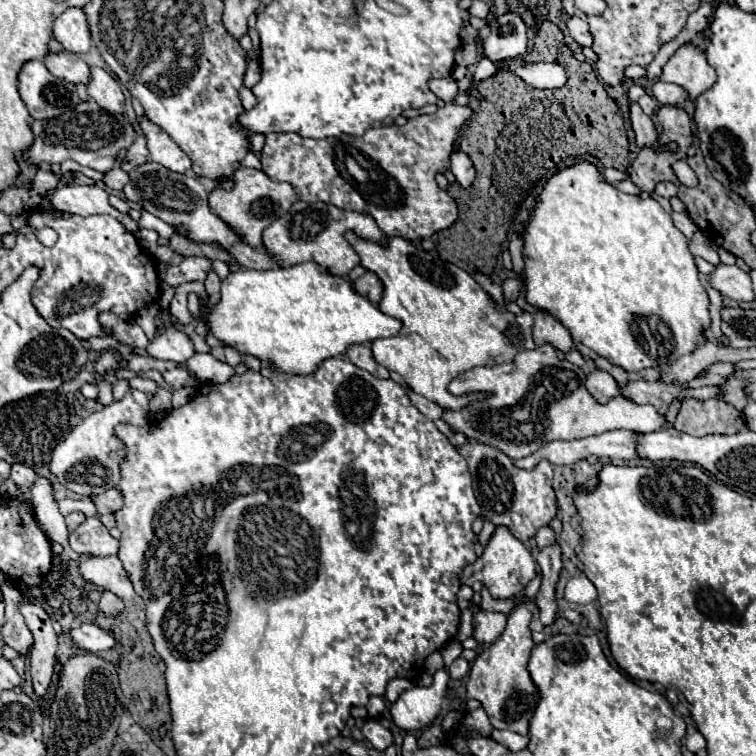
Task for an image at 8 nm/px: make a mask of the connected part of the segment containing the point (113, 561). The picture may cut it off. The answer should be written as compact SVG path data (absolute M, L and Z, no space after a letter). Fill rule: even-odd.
M116 555L86 557L86 559L82 559L78 571L80 571L80 577L84 579L84 583L100 587L100 589L108 589L108 591L116 593L120 599L124 599L126 603L136 597L132 583Z

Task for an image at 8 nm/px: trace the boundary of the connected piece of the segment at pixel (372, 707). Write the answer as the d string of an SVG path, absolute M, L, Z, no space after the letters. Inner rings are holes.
M372 697L372 699L368 701L366 709L368 709L368 717L378 717L378 715L386 709L386 701L384 701L384 697Z

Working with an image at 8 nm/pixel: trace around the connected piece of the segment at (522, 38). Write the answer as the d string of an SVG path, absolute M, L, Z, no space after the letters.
M504 13L496 17L490 27L490 35L482 43L482 55L492 63L514 59L526 53L526 25L516 13Z

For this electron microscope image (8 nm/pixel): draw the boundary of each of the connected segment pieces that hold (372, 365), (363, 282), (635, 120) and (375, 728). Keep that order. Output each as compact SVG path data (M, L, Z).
M350 345L344 353L348 357L350 363L354 363L356 367L360 369L366 369L368 373L376 375L376 377L384 377L388 379L390 377L390 371L382 365L378 365L374 359L372 359L372 351L370 351L370 345Z
M366 271L362 277L358 277L352 283L352 287L354 287L356 293L360 293L362 297L366 297L370 303L378 305L380 297L382 297L382 283L380 283L380 279L376 279L376 275L372 275L372 273Z
M630 103L630 121L632 121L632 129L636 133L636 143L640 147L644 147L644 145L656 147L656 141L658 141L656 127L654 127L652 119L640 109L638 103Z
M368 719L362 727L362 733L372 743L372 747L378 751L384 751L392 745L392 733L386 727L382 727L376 719Z

